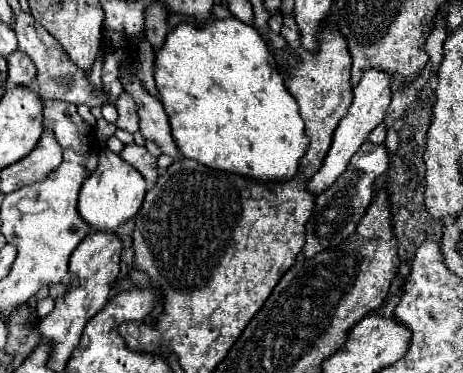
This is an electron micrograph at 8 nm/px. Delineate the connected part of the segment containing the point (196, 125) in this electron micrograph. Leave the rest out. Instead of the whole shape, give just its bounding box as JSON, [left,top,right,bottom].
[155,17,307,183]

